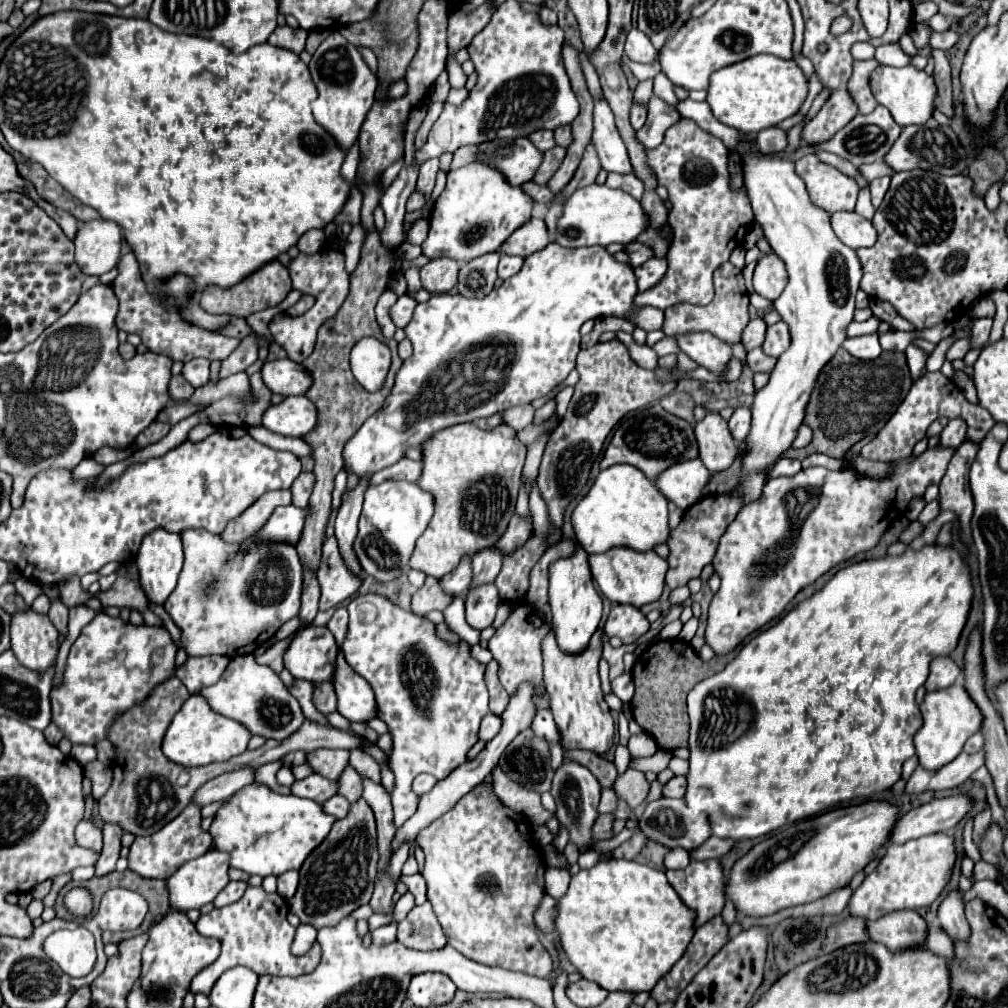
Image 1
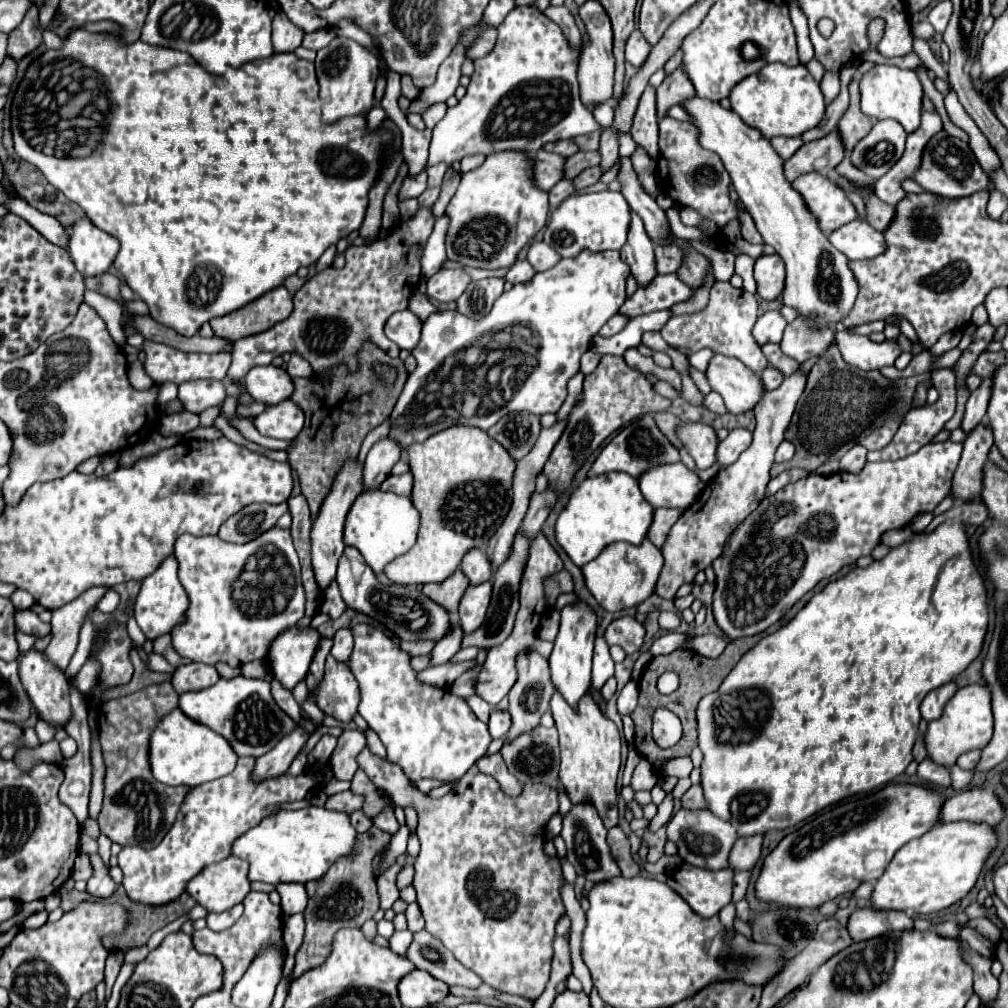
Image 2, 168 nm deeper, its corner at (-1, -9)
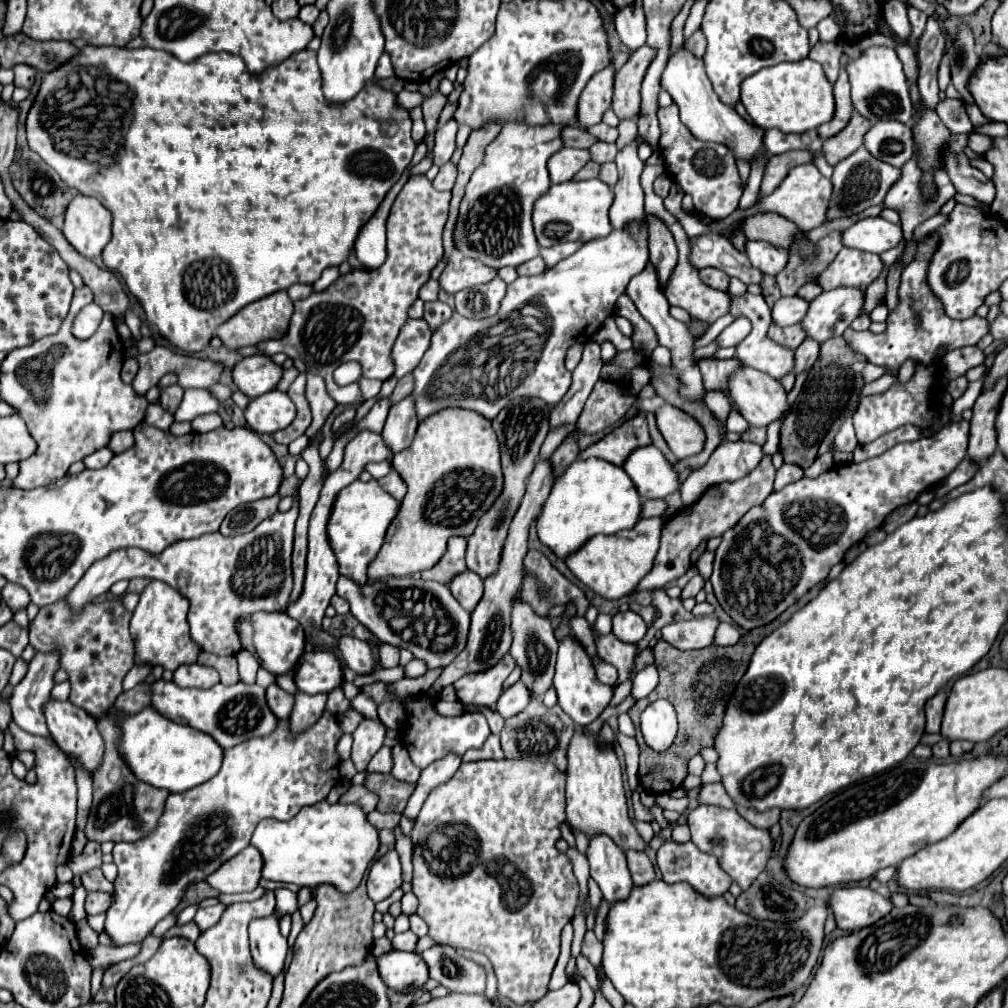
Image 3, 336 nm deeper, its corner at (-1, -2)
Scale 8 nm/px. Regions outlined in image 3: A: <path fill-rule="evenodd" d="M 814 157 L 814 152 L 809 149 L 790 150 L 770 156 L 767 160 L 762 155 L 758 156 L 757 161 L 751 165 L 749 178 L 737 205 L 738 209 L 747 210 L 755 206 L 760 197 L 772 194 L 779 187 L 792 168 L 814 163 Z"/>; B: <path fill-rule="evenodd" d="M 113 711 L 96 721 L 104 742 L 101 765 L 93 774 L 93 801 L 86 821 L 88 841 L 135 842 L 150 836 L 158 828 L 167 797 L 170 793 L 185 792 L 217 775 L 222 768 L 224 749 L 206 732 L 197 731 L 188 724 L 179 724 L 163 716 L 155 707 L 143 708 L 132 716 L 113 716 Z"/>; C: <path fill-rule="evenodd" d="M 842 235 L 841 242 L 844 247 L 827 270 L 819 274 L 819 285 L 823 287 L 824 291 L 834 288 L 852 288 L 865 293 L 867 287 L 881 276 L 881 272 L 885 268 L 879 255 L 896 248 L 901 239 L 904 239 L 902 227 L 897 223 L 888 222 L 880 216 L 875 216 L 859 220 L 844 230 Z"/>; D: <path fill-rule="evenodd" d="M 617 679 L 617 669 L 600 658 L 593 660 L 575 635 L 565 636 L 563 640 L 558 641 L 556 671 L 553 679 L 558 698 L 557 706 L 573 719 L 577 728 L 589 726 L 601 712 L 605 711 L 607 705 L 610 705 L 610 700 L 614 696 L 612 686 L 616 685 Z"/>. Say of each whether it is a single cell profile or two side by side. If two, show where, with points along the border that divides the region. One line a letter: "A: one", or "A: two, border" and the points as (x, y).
A: two, border (765, 160), (763, 175), (759, 185), (760, 196)
B: two, border (120, 718), (122, 734), (118, 747), (128, 767), (142, 781), (162, 787), (169, 793)
C: two, border (844, 247), (853, 247), (862, 251), (879, 254)
D: two, border (594, 660), (593, 666), (596, 676), (611, 687)

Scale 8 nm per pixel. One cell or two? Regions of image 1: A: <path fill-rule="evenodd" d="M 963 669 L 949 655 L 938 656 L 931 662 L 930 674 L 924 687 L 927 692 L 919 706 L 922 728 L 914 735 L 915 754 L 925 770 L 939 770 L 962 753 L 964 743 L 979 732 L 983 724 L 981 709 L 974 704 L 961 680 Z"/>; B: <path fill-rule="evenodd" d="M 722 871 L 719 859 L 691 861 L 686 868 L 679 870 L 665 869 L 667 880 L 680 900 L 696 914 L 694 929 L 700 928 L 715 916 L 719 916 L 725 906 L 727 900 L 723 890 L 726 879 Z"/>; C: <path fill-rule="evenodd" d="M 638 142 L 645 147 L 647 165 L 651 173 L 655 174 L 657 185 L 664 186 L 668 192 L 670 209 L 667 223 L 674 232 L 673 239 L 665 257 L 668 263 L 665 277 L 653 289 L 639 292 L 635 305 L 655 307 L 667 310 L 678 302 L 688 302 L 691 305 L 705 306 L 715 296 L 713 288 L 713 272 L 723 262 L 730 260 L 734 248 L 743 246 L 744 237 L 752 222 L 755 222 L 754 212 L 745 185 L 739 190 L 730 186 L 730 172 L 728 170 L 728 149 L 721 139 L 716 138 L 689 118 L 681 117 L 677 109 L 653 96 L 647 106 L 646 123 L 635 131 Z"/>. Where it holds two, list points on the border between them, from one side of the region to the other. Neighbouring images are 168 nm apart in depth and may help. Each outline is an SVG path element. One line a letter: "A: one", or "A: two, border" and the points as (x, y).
A: two, border (960, 681), (945, 688), (927, 692)
B: one
C: two, border (680, 116), (664, 133), (658, 145), (645, 149)

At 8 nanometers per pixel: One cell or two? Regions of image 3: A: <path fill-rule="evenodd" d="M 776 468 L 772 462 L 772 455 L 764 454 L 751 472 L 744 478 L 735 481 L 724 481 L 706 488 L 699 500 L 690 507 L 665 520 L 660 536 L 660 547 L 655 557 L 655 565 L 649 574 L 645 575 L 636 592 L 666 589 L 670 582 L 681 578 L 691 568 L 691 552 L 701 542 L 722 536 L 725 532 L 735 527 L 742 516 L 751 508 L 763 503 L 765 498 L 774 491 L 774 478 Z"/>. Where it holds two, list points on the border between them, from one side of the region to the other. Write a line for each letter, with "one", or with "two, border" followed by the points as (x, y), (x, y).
A: one

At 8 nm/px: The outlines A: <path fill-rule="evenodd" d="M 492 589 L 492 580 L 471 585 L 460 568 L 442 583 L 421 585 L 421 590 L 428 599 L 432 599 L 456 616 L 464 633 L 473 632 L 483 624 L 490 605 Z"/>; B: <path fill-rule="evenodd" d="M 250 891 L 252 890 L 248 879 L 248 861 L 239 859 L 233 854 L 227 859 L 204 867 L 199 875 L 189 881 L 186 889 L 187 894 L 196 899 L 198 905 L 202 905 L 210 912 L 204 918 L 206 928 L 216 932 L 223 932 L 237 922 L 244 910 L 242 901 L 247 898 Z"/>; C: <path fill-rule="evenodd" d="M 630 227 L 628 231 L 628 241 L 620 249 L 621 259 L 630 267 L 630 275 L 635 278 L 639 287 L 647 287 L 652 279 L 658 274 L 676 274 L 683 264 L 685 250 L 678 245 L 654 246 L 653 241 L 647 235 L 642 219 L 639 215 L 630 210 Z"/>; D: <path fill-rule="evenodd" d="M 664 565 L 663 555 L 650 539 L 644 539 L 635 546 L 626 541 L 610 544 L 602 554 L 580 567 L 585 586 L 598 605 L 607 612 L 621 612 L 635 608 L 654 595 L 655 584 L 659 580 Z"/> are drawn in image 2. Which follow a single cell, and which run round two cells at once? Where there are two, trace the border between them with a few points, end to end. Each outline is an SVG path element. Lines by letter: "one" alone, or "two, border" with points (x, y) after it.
A: two, border (469, 583), (458, 600), (456, 616)
B: two, border (241, 903), (239, 902), (222, 911), (210, 912)
C: two, border (654, 246), (655, 270), (658, 273)
D: one

